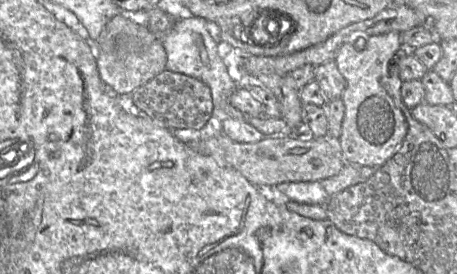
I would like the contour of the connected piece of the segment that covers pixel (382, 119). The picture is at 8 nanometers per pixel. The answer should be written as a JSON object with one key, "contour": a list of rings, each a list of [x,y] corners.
{"contour":[[[392,31],[382,35],[370,36],[363,50],[356,50],[354,43],[344,43],[334,59],[341,75],[346,80],[346,87],[341,99],[344,104],[344,118],[339,136],[340,155],[345,163],[359,166],[380,167],[388,161],[402,144],[407,123],[403,113],[394,103],[392,97],[381,84],[381,78],[386,74],[386,67],[391,59],[403,52],[400,33]]]}

